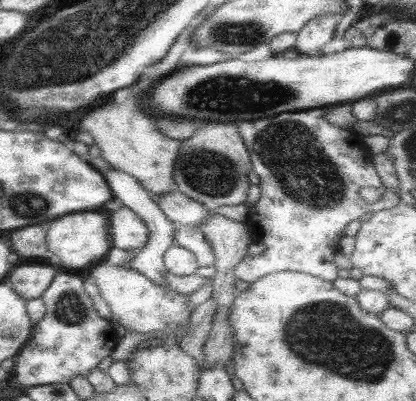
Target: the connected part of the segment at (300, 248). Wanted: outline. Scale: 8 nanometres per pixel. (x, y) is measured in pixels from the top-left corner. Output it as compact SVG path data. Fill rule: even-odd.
M287 113L249 123L241 121L237 125L237 133L249 152L250 170L259 178L260 191L259 199L251 205L243 225L252 241L263 244L263 252L254 257L245 256L239 261L233 267L235 279L250 284L263 275L293 270L332 282L338 270L333 264L333 255L338 253L338 241L347 223L399 203L397 193L385 189L379 181L372 164L372 154L360 141L361 136L352 129L335 127L325 118L311 113ZM361 187L382 187L383 193L375 203L368 204L357 193Z

